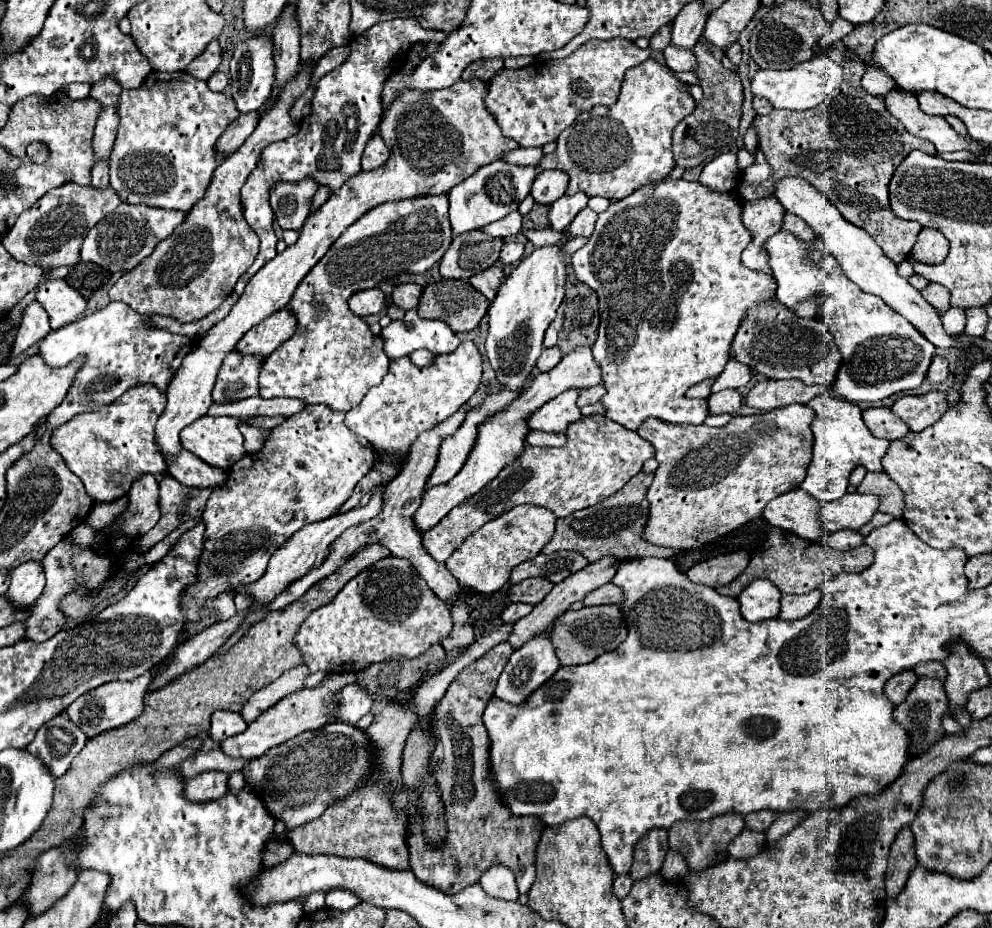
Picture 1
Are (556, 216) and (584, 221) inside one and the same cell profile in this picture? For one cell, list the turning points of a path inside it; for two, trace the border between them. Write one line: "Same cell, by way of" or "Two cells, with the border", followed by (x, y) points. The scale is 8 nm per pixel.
Two cells, with the border (567, 232), (574, 217), (584, 207), (587, 207)

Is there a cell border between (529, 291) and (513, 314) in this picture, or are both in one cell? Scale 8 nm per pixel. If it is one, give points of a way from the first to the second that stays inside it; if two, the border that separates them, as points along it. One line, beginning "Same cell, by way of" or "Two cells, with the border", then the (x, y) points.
Same cell, by way of (519, 316)

